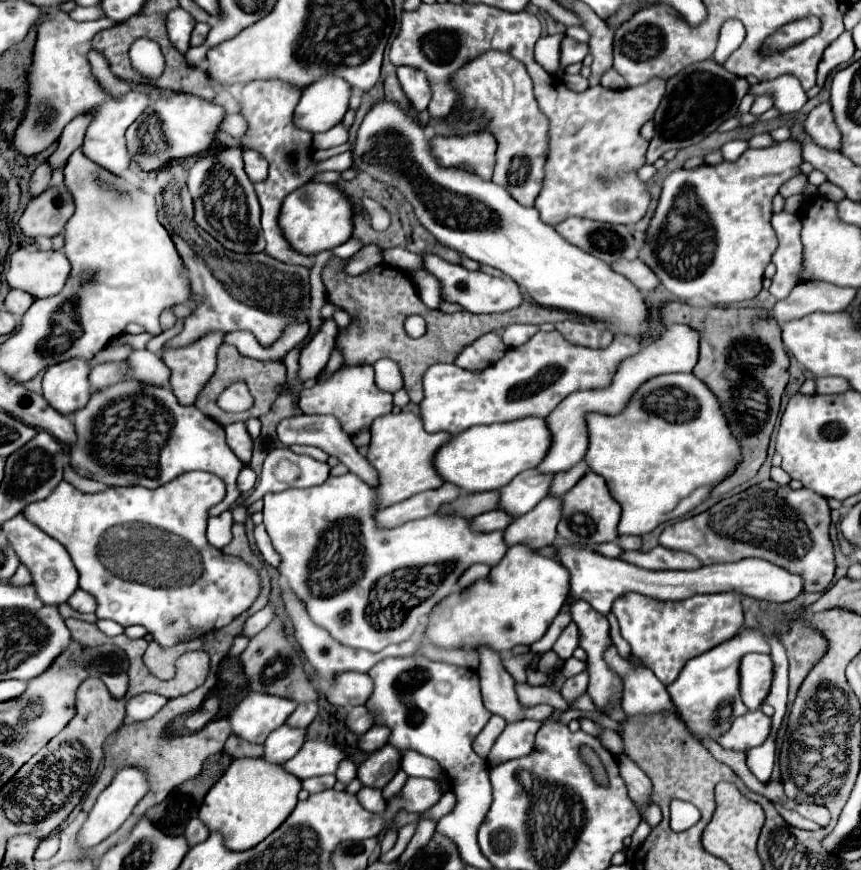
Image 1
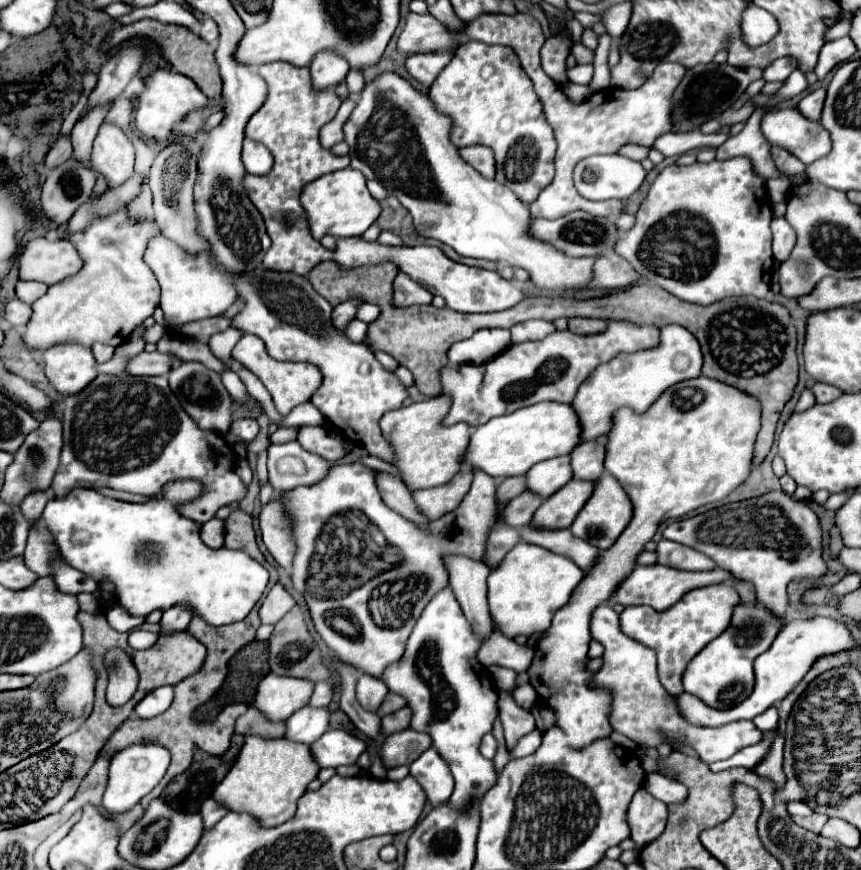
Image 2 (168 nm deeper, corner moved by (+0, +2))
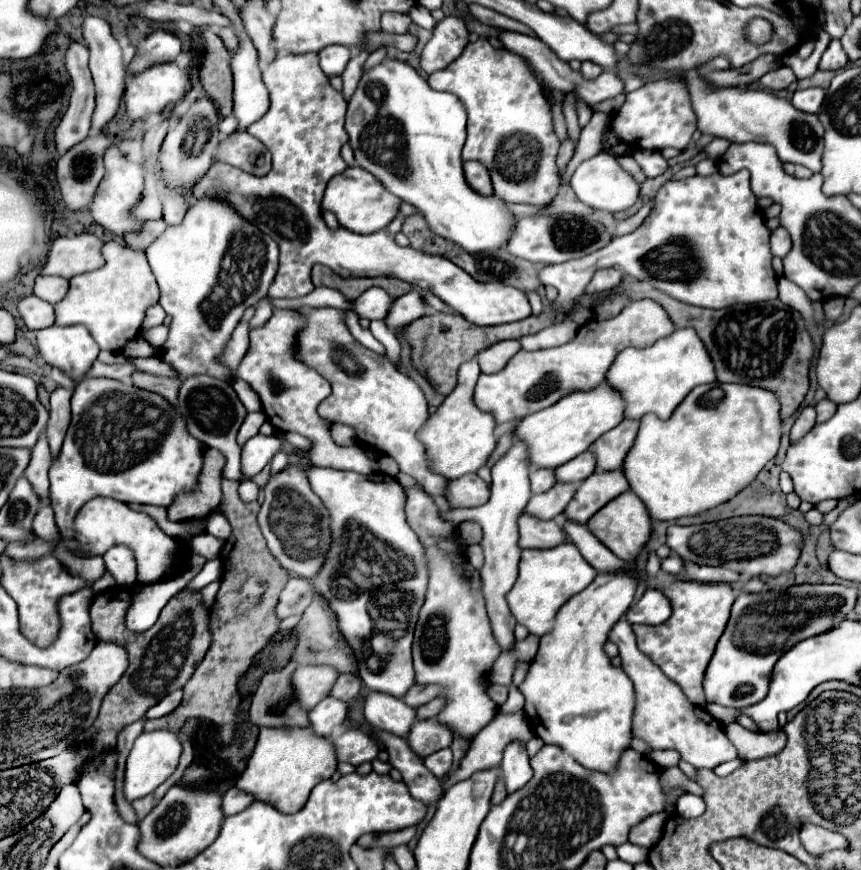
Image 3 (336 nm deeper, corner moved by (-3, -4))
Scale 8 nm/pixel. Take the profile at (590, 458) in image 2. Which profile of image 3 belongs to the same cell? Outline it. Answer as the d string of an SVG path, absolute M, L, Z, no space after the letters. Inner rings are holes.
M622 420L622 424L618 424L592 444L598 470L616 470L624 464L624 456L628 454L632 440L636 440L638 428L640 420Z

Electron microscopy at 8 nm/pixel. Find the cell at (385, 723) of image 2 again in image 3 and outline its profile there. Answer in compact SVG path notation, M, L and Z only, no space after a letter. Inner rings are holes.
M438 696L438 698L434 698L432 702L428 702L428 704L424 704L424 706L418 708L418 718L420 718L420 720L436 718L436 716L444 710L444 706L446 706L446 700L444 700L442 696Z

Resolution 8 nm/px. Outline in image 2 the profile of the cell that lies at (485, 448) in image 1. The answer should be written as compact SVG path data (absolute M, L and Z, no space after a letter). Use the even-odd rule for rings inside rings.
M539 402L513 414L493 418L493 422L487 422L485 426L477 426L461 464L467 470L475 468L493 478L521 476L537 462L571 454L571 450L579 444L579 434L579 420L569 404Z

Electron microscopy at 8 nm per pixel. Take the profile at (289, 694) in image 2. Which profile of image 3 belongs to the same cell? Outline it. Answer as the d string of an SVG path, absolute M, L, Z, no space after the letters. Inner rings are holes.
M326 664L298 666L292 678L298 702L304 708L314 708L320 700L328 696L338 676L340 672L336 672L336 668L328 668Z

